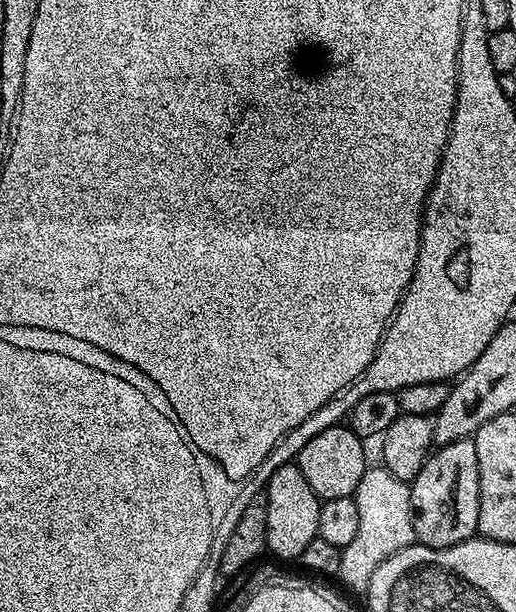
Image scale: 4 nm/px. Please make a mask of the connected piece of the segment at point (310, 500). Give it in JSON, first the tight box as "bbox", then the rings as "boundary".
{"bbox":[264,462,322,561],"boundary":[[[282,462],[279,465],[264,489],[268,510],[266,546],[269,555],[279,556],[282,560],[297,561],[304,554],[308,542],[318,539],[322,501],[318,499],[312,486],[308,486],[304,474],[300,474],[297,463]]]}

